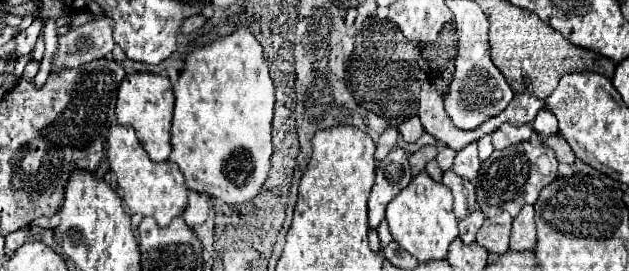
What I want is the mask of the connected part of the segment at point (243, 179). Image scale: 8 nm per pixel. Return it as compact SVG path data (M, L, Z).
M247 28L211 42L209 46L197 48L187 56L185 70L181 72L175 92L175 116L171 126L171 154L169 162L175 162L189 190L205 192L221 198L225 204L237 206L255 198L269 176L271 146L271 120L275 92L269 78L267 62L263 60L263 48Z

